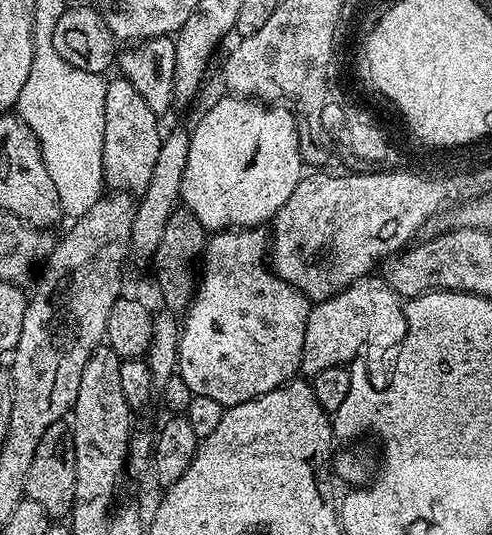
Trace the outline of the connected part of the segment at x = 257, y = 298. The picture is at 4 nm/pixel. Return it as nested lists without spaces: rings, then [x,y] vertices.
[[[229,228],[213,233],[204,246],[204,271],[199,271],[195,298],[182,318],[178,373],[192,394],[210,396],[225,408],[254,400],[293,381],[300,369],[310,303],[301,290],[279,278],[272,269],[269,246],[260,228]]]

